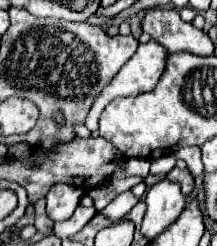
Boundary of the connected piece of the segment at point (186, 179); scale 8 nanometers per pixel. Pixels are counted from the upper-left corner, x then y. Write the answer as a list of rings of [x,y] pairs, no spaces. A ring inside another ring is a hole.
[[[174,167],[174,169],[166,175],[166,179],[178,183],[178,185],[182,187],[182,193],[184,193],[184,195],[190,195],[192,189],[194,189],[194,177],[190,175],[190,171],[182,171],[182,169]]]

